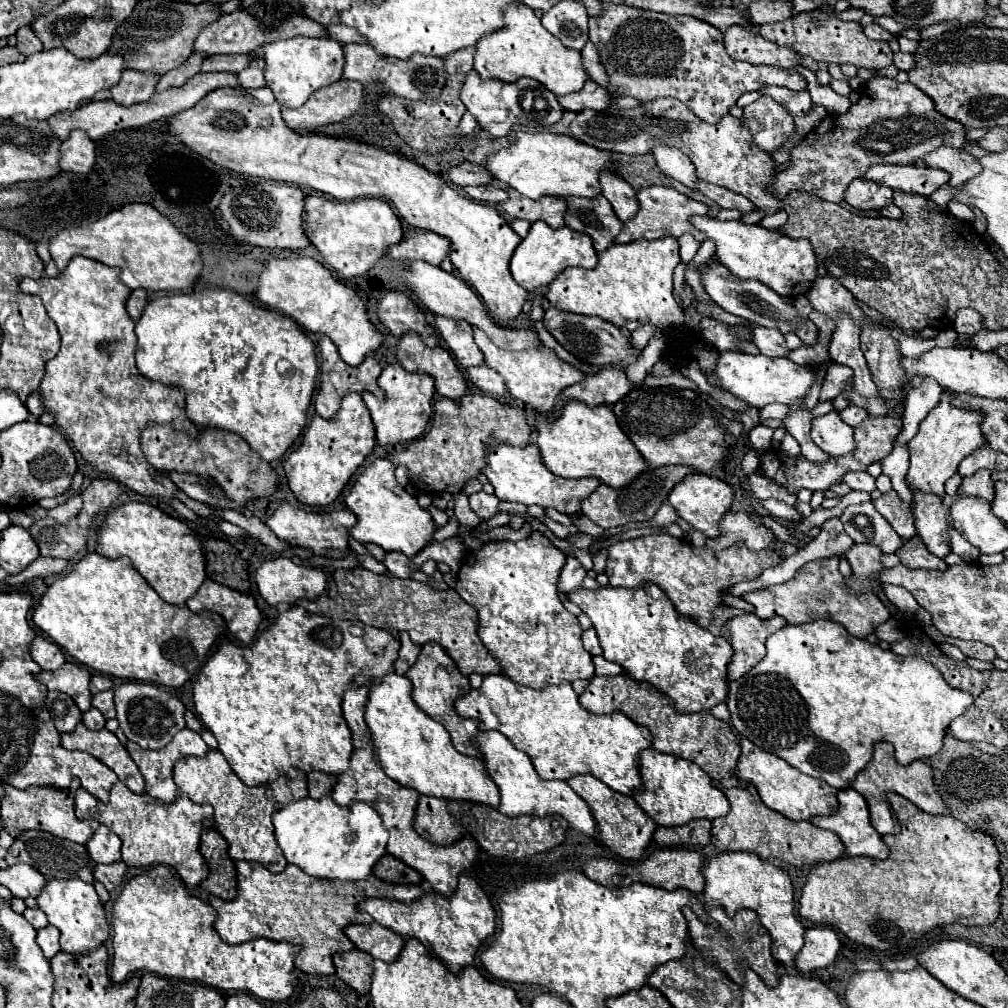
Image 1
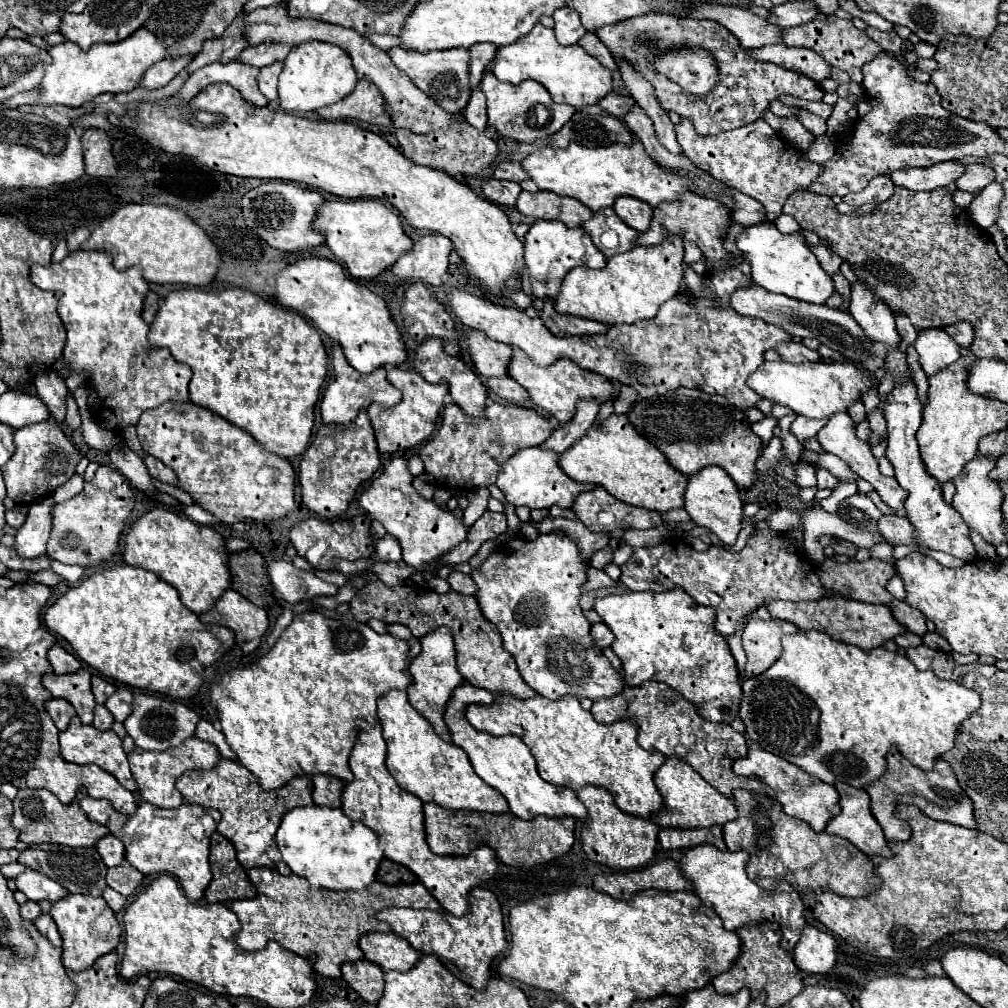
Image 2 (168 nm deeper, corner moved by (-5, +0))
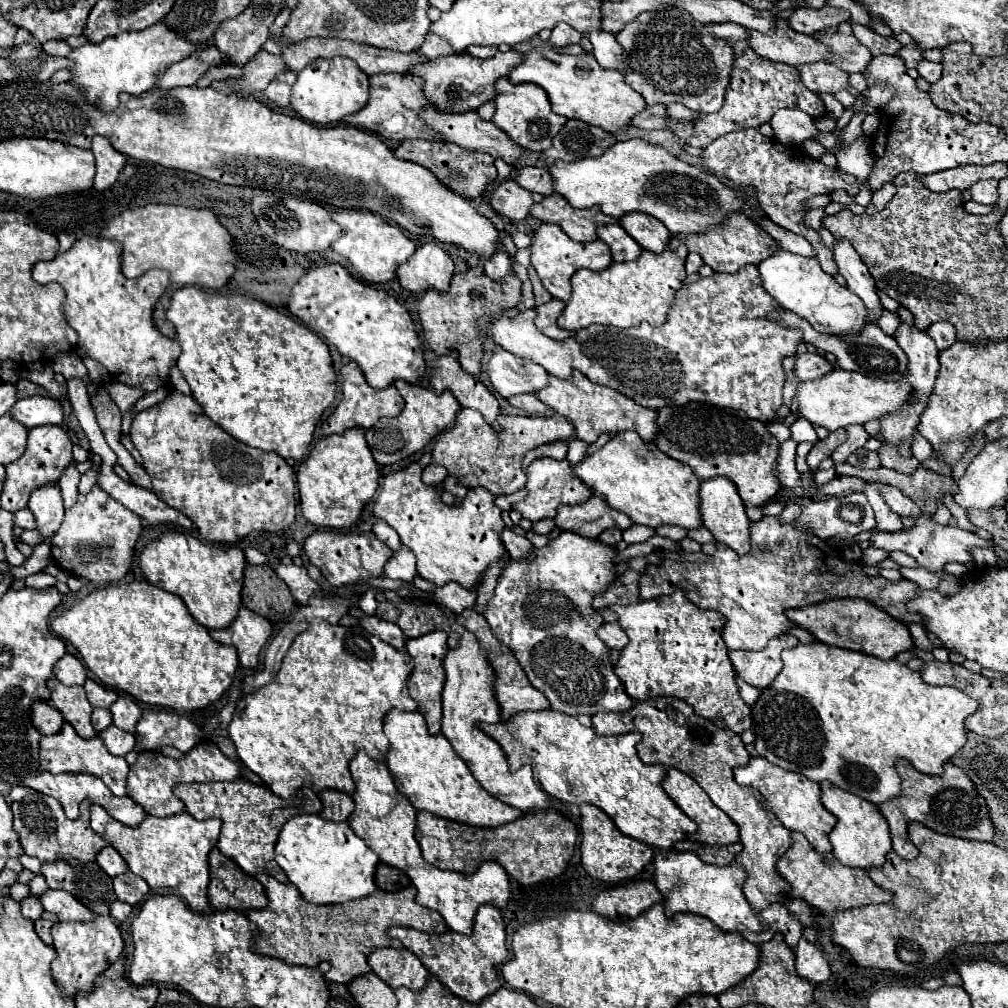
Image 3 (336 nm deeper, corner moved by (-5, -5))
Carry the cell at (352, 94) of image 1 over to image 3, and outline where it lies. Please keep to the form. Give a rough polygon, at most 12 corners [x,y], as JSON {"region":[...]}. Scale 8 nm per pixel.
{"region":[[413,75],[371,77],[367,105],[343,123],[383,139],[435,139]]}

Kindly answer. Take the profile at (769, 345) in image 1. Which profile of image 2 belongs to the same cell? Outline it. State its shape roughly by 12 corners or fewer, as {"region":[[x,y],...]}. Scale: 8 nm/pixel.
{"region":[[785,342],[777,352],[785,362],[819,362],[821,354],[801,342]]}

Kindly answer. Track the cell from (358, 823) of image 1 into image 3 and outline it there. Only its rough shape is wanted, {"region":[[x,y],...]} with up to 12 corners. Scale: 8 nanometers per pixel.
{"region":[[295,815],[275,861],[315,905],[411,885],[347,823]]}

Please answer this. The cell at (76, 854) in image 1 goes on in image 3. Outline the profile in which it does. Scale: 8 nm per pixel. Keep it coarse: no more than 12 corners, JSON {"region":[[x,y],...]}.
{"region":[[95,861],[73,867],[43,863],[51,889],[69,891],[87,909],[107,915],[117,899],[113,879]]}

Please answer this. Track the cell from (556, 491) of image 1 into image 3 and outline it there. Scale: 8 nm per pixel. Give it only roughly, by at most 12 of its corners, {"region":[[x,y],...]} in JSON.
{"region":[[535,459],[525,469],[527,495],[511,509],[525,519],[555,517],[593,491],[569,461]]}

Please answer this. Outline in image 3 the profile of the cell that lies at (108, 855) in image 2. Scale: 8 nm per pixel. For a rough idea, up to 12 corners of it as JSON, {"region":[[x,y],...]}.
{"region":[[111,845],[99,851],[97,863],[109,877],[127,871],[127,863]]}

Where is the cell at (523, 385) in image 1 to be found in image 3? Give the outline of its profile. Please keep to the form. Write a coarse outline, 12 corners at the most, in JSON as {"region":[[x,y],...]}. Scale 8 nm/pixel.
{"region":[[549,375],[537,397],[567,417],[575,437],[655,435],[655,411],[619,391]]}

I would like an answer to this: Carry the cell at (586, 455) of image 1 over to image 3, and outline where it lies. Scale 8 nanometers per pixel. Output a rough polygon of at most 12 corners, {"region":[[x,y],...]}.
{"region":[[635,431],[573,473],[639,525],[701,527],[691,467]]}

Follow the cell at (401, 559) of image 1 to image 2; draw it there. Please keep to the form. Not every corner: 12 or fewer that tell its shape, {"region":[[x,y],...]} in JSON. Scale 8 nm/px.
{"region":[[385,534],[377,542],[379,560],[401,560],[401,550],[395,538]]}

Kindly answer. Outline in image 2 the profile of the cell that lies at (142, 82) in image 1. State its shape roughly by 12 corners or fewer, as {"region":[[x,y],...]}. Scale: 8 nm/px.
{"region":[[167,56],[151,66],[141,86],[167,86],[191,56]]}

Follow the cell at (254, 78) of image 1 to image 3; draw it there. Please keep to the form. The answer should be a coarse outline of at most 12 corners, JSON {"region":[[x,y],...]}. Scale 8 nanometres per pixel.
{"region":[[283,71],[269,83],[265,97],[277,107],[289,105],[295,73]]}

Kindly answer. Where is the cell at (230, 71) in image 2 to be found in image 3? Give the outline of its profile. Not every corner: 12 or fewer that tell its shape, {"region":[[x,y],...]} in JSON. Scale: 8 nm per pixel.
{"region":[[261,49],[241,77],[213,81],[211,87],[231,95],[263,93],[285,71],[279,55]]}

